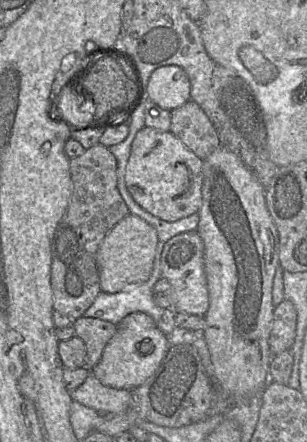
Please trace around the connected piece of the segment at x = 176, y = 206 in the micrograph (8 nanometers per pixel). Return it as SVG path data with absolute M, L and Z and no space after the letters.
M144 127L131 145L125 183L135 202L159 219L174 222L198 213L202 205L203 160L170 131Z

